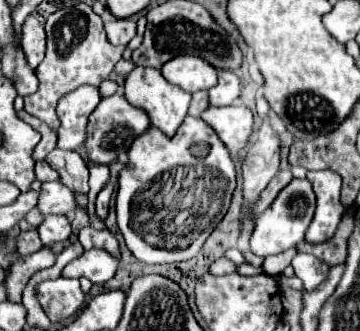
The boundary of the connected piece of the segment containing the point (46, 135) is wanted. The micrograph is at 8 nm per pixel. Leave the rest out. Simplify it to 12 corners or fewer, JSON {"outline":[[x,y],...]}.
{"outline":[[19,111],[19,119],[41,133],[33,149],[35,161],[45,159],[57,145],[57,133],[43,121]]}

